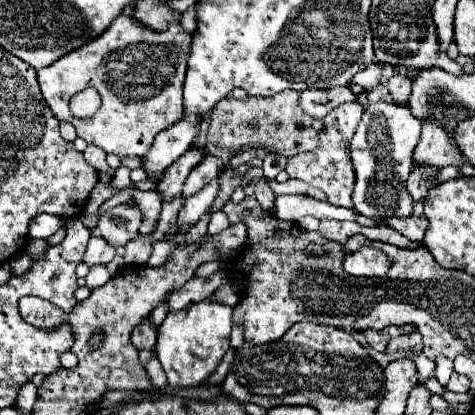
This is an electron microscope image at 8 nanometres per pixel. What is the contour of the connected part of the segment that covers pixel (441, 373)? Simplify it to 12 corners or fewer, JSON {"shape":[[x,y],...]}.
{"shape":[[436,358],[436,380],[446,388],[454,368],[450,358]]}

